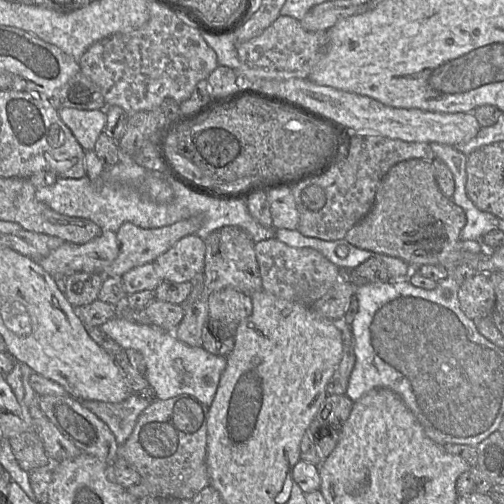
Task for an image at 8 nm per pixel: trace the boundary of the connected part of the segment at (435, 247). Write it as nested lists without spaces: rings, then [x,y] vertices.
[[[411,158],[393,165],[381,179],[374,204],[369,213],[346,234],[345,239],[353,246],[372,252],[396,257],[411,267],[423,265],[440,265],[448,270],[467,265],[478,273],[491,274],[497,272],[492,252],[485,250],[479,254],[463,253],[459,250],[461,231],[466,224],[463,209],[440,190],[434,174],[432,161]]]

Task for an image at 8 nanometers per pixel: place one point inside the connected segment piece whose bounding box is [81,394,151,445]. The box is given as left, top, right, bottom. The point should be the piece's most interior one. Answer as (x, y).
(121, 418)

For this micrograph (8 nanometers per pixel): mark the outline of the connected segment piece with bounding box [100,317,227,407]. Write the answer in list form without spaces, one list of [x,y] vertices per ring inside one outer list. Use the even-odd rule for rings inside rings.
[[[114,317],[100,329],[125,350],[141,353],[146,365],[144,378],[155,393],[155,398],[167,400],[182,394],[194,396],[209,407],[217,392],[220,377],[226,368],[226,358],[207,352],[203,347],[190,347],[176,339],[173,332],[153,325],[138,324]]]

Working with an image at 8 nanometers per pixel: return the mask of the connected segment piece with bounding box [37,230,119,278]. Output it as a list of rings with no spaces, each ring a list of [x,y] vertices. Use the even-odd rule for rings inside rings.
[[[104,230],[101,236],[85,244],[65,242],[37,263],[53,278],[80,272],[102,275],[118,255],[116,232]]]

